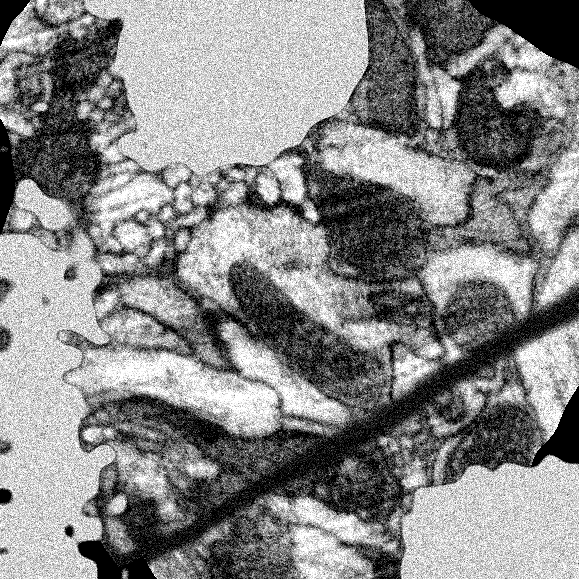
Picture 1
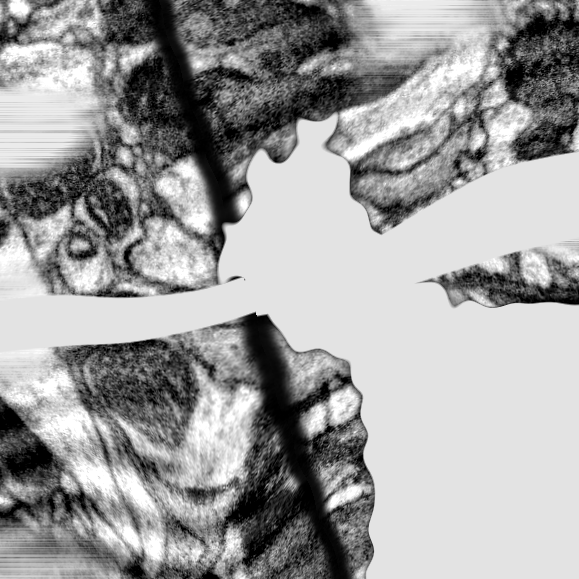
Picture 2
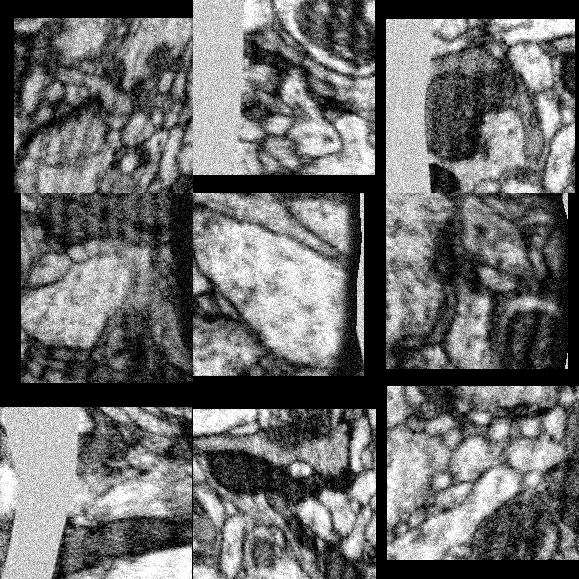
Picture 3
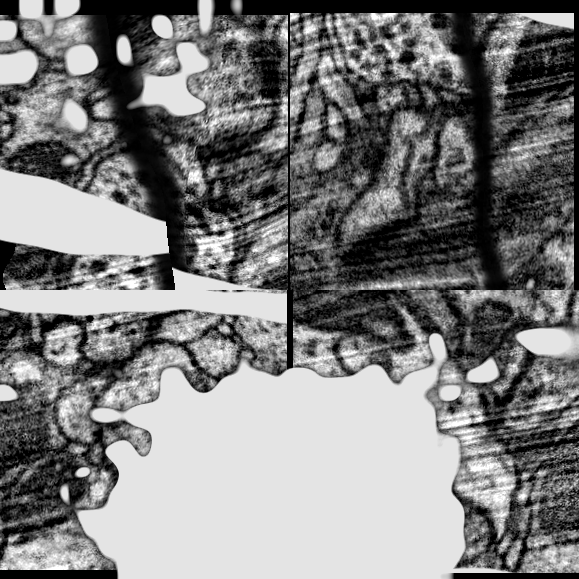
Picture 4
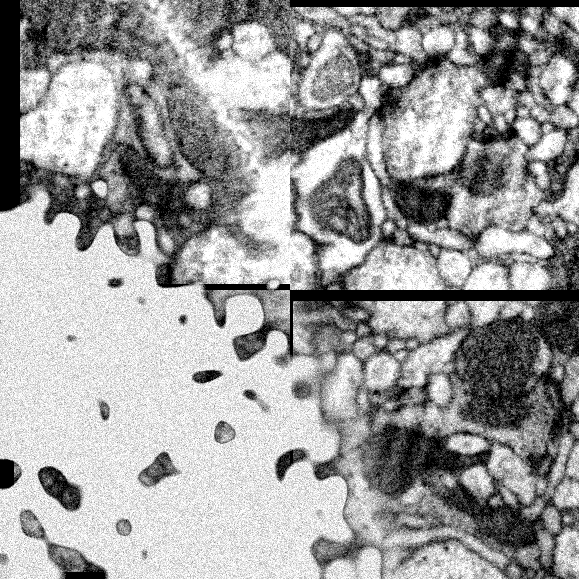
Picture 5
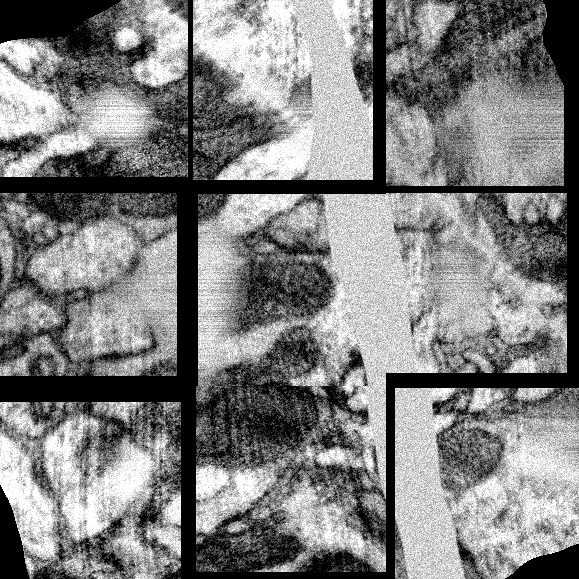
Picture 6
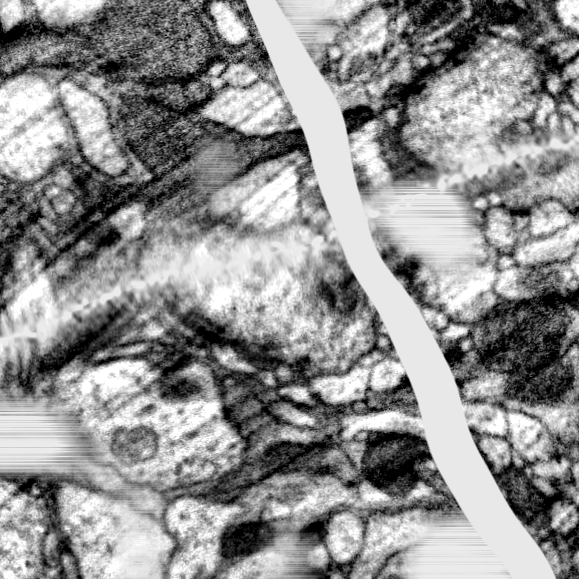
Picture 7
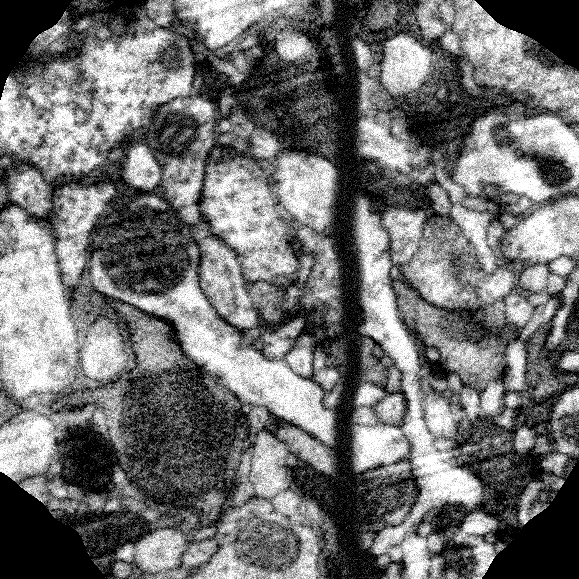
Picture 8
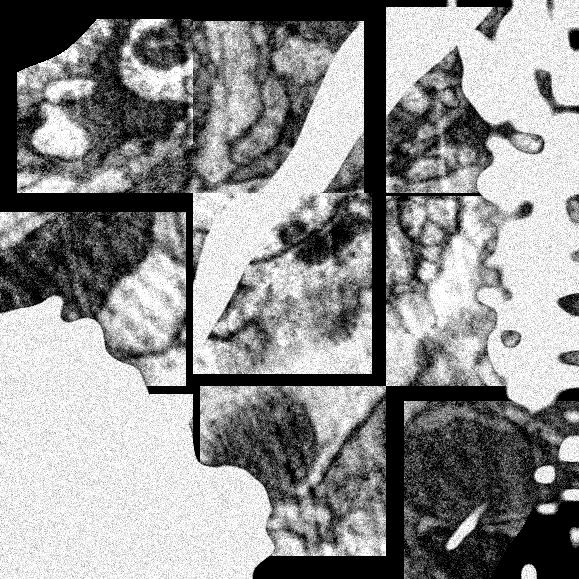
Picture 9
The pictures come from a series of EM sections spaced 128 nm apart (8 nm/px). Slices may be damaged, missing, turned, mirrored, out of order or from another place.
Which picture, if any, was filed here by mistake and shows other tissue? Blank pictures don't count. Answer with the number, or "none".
4

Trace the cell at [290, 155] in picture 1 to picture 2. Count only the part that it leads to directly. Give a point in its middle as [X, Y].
[309, 421]

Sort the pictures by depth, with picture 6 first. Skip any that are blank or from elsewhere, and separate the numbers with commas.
6, 1, 2, 9, 8, 3, 5, 7

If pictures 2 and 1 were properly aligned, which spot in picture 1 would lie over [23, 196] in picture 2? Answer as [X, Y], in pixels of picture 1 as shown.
[522, 434]

